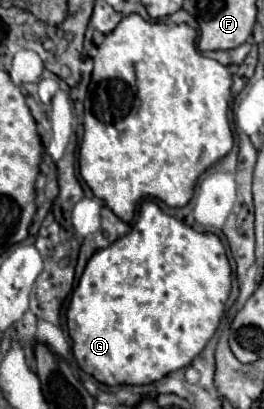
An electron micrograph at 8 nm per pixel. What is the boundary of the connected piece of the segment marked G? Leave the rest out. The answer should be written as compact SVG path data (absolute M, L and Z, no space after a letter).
M144 201L140 205L140 213L138 213L138 221L136 225L120 239L116 239L110 247L100 249L92 255L92 259L88 261L78 287L73 290L72 301L68 307L68 331L72 337L72 353L78 361L78 365L82 367L82 371L86 371L88 375L92 375L94 379L98 379L104 385L148 385L154 383L158 379L162 379L164 375L178 371L186 365L190 365L190 361L204 349L204 345L210 341L210 337L214 335L222 315L224 315L224 305L228 301L230 295L230 281L232 281L232 269L226 257L226 249L220 241L218 235L214 233L198 233L196 229L192 229L190 225L166 215L156 203L152 201Z

